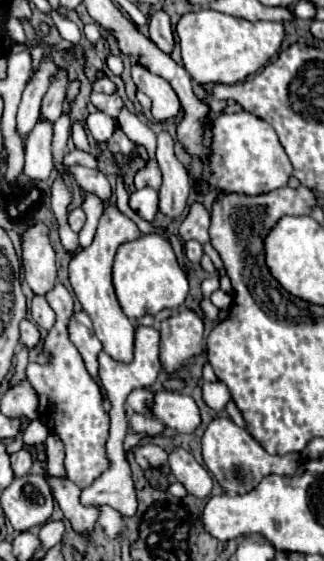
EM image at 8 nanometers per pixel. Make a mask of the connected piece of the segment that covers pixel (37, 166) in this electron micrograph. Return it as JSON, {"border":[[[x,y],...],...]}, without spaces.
{"border":[[[38,121],[26,141],[26,159],[24,159],[24,175],[34,181],[44,181],[50,177],[54,169],[52,163],[52,125],[46,121]]]}

